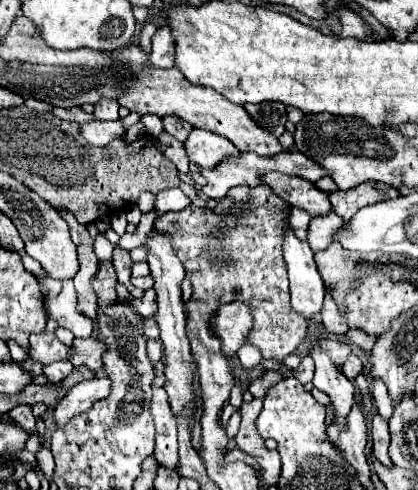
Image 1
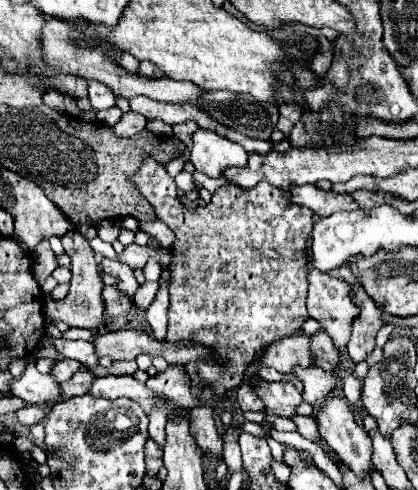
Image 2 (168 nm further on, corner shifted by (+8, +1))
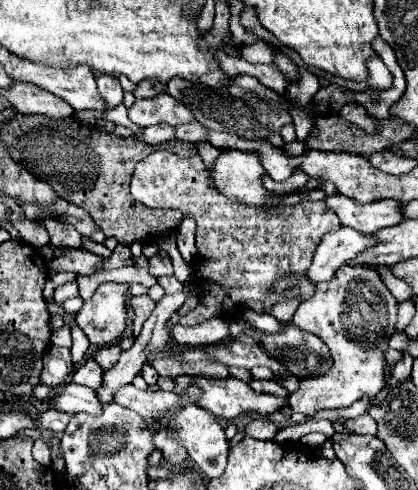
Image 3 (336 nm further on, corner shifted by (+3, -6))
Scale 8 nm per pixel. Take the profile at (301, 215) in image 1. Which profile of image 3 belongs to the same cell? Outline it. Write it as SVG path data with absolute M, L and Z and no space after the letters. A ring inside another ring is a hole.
M363 266L341 268L339 278L317 284L315 296L299 304L291 322L301 330L319 336L329 346L335 360L327 374L301 380L299 390L293 392L293 400L289 400L293 412L315 416L319 410L351 406L361 396L375 396L383 388L383 352L387 350L389 336L395 332L397 300L379 280L375 270Z

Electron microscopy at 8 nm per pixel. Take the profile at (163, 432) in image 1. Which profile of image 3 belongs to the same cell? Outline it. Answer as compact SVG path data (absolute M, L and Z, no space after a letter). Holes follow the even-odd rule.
M183 374L183 376L175 378L175 392L177 394L185 394L185 390L189 386L201 388L201 394L197 398L197 406L201 406L203 410L215 414L217 418L225 418L225 420L233 420L243 412L257 412L261 416L269 416L269 414L281 410L283 406L287 406L285 400L277 400L275 396L259 394L249 384L245 384L245 382L241 382L241 380L233 378L233 376L221 380L221 378L205 378L205 376L187 376L187 374Z

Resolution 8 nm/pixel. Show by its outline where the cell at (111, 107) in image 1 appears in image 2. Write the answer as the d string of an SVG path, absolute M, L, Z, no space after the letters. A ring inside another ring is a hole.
M92 81L90 87L88 87L88 99L90 99L92 107L94 107L96 111L100 111L100 109L110 109L110 107L114 107L114 99L116 99L116 97L114 97L112 89L108 89L104 83Z

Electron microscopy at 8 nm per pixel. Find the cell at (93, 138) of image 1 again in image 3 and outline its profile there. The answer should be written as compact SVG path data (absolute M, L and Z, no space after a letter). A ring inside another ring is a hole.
M155 124L155 126L149 126L149 128L139 128L139 132L135 132L135 138L145 142L145 144L159 146L163 142L175 140L175 130L167 124Z

